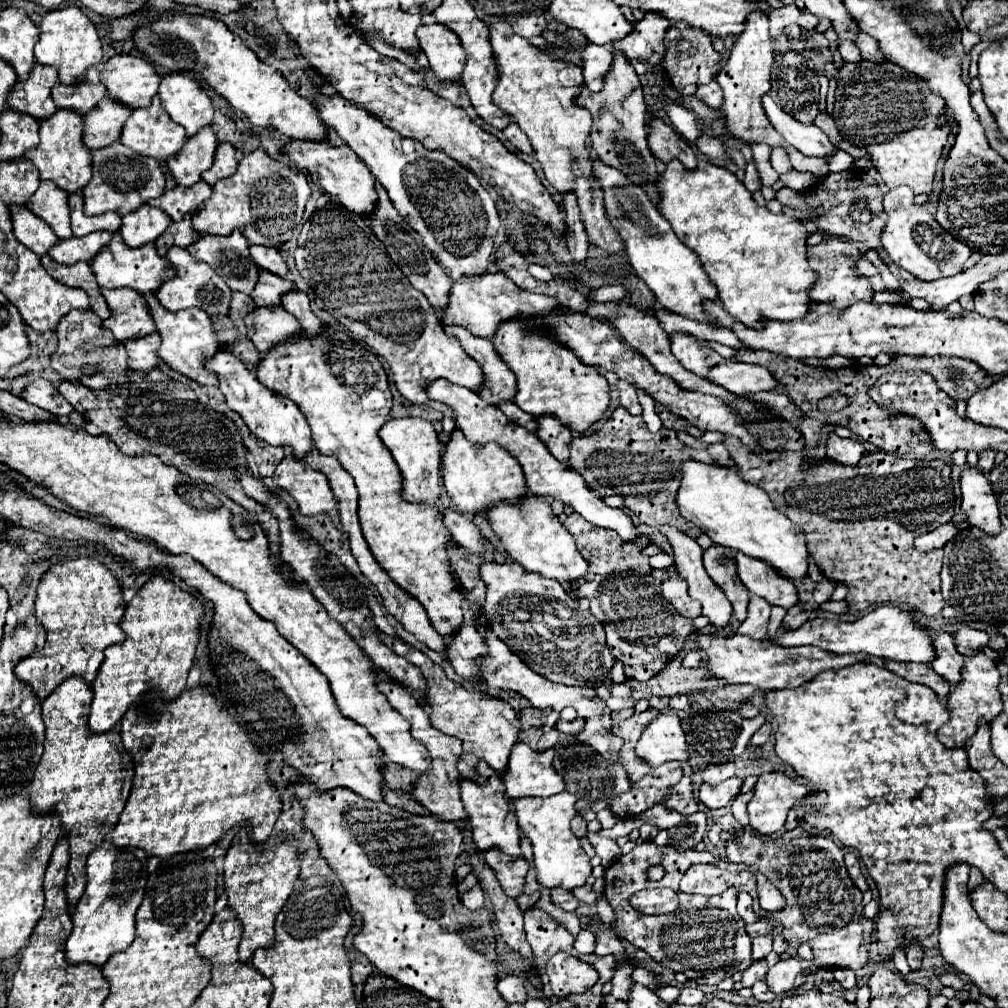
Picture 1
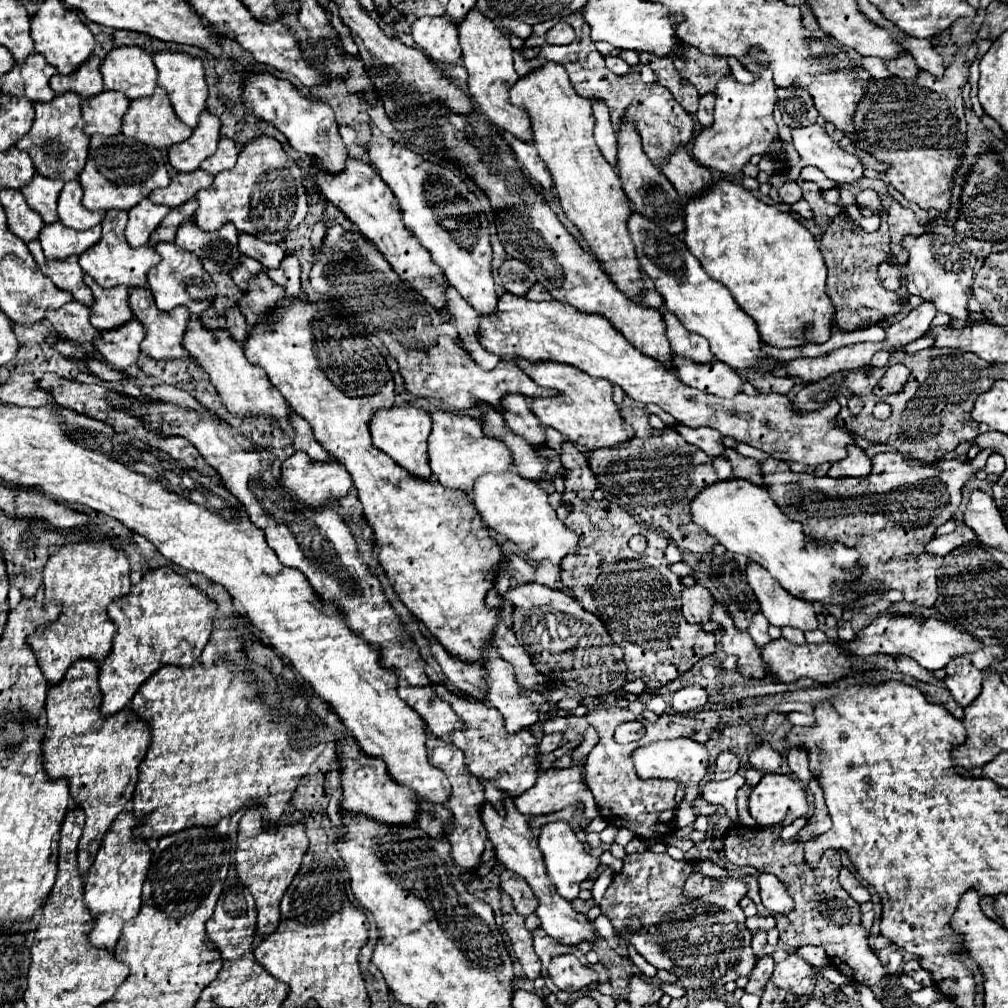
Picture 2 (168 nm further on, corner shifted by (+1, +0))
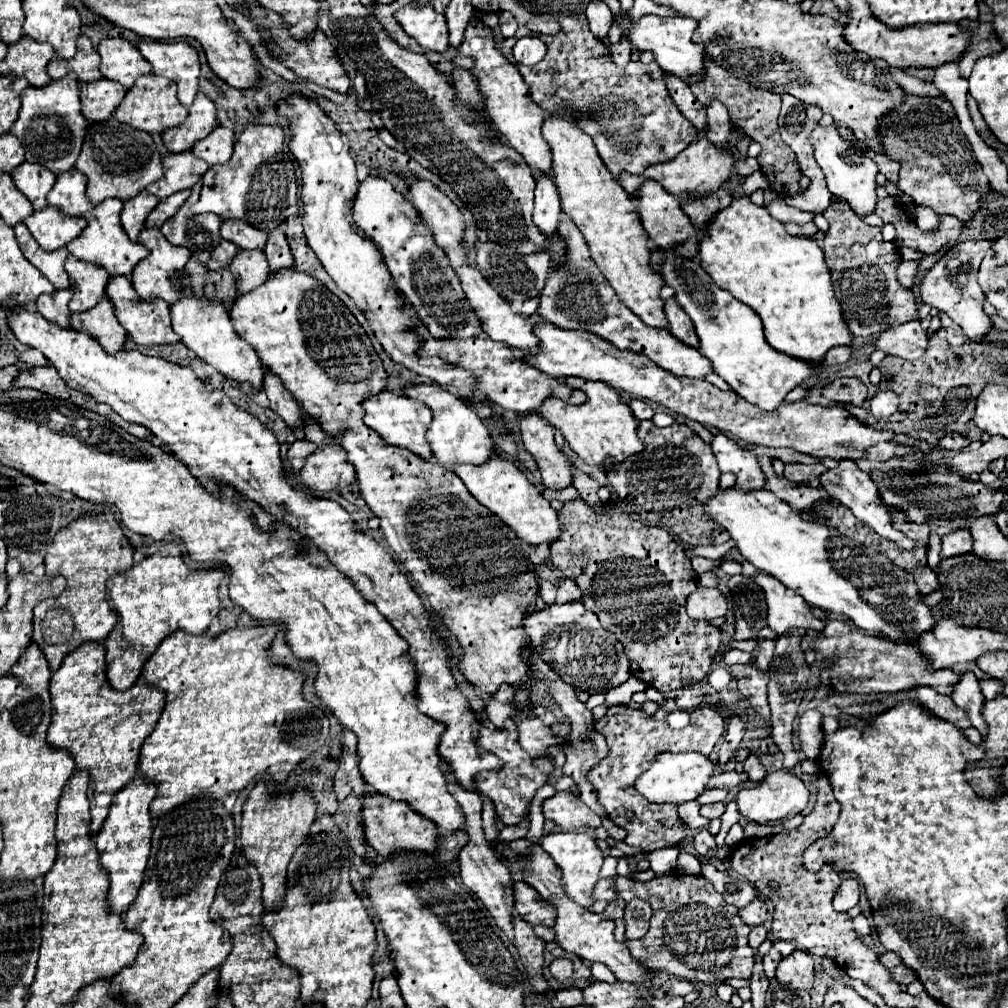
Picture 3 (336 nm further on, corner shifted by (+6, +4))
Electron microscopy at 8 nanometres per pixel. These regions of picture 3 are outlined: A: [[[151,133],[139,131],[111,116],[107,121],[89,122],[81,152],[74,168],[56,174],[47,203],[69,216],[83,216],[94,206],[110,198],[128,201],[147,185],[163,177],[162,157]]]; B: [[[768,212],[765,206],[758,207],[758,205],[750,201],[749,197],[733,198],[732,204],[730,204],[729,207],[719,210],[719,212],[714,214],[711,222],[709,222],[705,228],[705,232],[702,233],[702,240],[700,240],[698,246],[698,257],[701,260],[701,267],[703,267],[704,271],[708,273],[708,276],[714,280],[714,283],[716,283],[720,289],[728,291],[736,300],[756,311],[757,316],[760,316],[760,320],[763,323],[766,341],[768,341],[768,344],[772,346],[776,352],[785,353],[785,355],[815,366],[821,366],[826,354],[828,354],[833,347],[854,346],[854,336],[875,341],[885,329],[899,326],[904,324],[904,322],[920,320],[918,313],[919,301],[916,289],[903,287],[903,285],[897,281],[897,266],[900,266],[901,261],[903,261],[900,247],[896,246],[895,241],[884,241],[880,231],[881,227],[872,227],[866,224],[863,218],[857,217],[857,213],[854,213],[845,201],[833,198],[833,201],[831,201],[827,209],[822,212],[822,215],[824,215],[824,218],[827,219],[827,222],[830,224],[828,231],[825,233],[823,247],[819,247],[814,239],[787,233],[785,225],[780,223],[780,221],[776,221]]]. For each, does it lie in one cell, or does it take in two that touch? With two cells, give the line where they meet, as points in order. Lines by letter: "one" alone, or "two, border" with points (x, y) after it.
A: two, border (74, 168), (77, 168), (86, 178), (85, 195), (95, 205)
B: two, border (822, 247), (824, 260), (830, 271), (832, 287), (838, 299), (844, 322), (853, 336)

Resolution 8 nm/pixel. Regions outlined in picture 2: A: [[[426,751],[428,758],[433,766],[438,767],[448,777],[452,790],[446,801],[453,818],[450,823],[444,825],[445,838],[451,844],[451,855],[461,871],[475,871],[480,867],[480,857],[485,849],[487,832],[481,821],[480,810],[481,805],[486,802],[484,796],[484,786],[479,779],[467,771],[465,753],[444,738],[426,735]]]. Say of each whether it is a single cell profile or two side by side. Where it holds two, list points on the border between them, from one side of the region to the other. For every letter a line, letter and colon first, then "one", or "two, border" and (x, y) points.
A: one

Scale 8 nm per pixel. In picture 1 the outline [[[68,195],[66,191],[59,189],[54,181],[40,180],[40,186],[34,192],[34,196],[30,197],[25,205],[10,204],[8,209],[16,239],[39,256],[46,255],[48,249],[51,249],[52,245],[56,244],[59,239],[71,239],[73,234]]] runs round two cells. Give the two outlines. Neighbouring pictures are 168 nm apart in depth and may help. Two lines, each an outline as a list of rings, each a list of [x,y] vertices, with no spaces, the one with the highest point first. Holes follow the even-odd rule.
[[[40,180],[34,196],[25,203],[27,209],[44,220],[59,239],[71,239],[73,236],[68,195],[54,181]]]
[[[10,204],[8,209],[16,239],[36,255],[46,255],[48,249],[59,241],[59,237],[48,224],[25,205]]]

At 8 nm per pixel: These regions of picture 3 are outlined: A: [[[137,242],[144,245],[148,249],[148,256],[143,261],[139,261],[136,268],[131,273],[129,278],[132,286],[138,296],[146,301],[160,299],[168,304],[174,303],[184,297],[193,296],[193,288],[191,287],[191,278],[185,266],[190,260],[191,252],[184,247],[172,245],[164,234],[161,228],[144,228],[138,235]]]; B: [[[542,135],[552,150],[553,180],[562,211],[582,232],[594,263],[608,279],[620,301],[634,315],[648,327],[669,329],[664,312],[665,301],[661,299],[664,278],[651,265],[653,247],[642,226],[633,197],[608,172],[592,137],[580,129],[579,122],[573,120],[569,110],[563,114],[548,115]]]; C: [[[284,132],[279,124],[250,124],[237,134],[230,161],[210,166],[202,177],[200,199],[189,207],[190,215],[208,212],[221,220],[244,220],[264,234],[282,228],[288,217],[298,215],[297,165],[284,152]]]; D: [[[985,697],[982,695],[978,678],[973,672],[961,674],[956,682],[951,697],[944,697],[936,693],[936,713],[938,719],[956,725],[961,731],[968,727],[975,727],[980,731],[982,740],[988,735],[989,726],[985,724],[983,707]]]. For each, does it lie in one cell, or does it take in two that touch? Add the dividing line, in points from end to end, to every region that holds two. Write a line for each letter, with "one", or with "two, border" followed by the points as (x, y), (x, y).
A: one
B: one
C: one
D: two, border (951, 697), (967, 715), (971, 725)

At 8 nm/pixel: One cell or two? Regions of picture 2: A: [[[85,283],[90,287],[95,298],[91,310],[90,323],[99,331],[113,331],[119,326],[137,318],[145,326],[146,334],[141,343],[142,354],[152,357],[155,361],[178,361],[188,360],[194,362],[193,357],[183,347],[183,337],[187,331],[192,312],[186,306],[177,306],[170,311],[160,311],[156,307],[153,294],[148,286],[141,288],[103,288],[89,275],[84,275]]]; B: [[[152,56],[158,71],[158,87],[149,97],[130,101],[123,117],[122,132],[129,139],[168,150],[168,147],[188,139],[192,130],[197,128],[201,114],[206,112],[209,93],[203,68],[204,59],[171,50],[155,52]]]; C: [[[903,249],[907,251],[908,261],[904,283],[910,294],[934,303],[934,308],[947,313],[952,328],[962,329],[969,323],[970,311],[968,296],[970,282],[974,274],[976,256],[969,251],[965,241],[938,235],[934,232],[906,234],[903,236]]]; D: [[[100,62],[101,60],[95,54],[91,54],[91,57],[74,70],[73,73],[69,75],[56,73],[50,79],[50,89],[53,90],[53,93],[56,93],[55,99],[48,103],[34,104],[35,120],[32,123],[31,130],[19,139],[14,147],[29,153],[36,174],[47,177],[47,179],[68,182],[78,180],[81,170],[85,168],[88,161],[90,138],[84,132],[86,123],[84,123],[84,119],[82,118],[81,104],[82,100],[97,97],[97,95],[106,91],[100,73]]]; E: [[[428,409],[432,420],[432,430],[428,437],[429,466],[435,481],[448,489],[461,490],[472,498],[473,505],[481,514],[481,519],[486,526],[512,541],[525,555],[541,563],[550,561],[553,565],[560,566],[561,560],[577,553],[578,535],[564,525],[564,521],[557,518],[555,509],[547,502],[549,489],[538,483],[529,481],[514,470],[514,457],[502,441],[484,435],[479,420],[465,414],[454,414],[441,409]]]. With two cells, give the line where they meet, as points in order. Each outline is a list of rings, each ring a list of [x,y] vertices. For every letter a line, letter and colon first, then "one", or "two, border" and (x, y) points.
A: two, border (130, 288), (127, 299), (128, 306), (136, 317)
B: two, border (158, 86), (166, 93), (174, 114), (191, 130)
C: one
D: two, border (56, 95), (71, 90), (76, 92), (82, 99)
E: two, border (513, 470), (498, 473), (486, 472), (481, 475), (473, 485), (471, 496)

